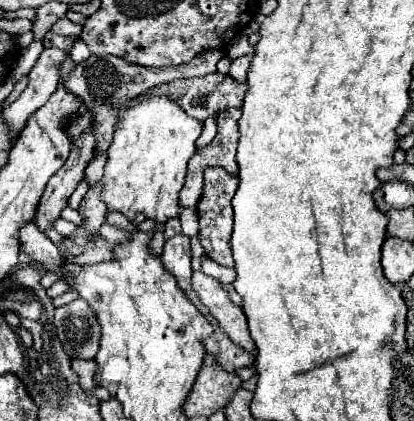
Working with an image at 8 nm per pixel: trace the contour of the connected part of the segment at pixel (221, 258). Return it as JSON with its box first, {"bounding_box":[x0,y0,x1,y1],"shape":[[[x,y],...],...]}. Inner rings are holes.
{"bounding_box":[197,168,239,266],"shape":[[[209,168],[205,170],[205,188],[201,194],[201,200],[197,204],[199,212],[199,238],[205,248],[205,254],[219,262],[221,266],[233,266],[233,256],[231,256],[231,230],[233,230],[233,208],[231,208],[231,198],[239,186],[239,180],[233,178],[229,172],[221,168]]]}

